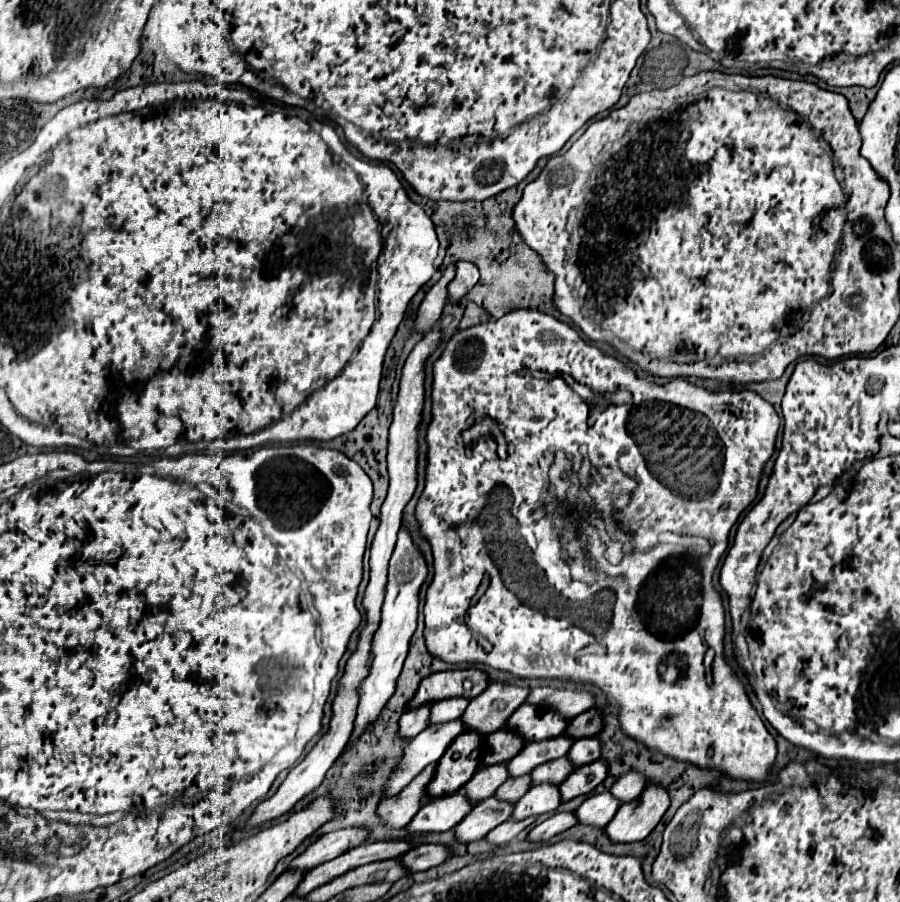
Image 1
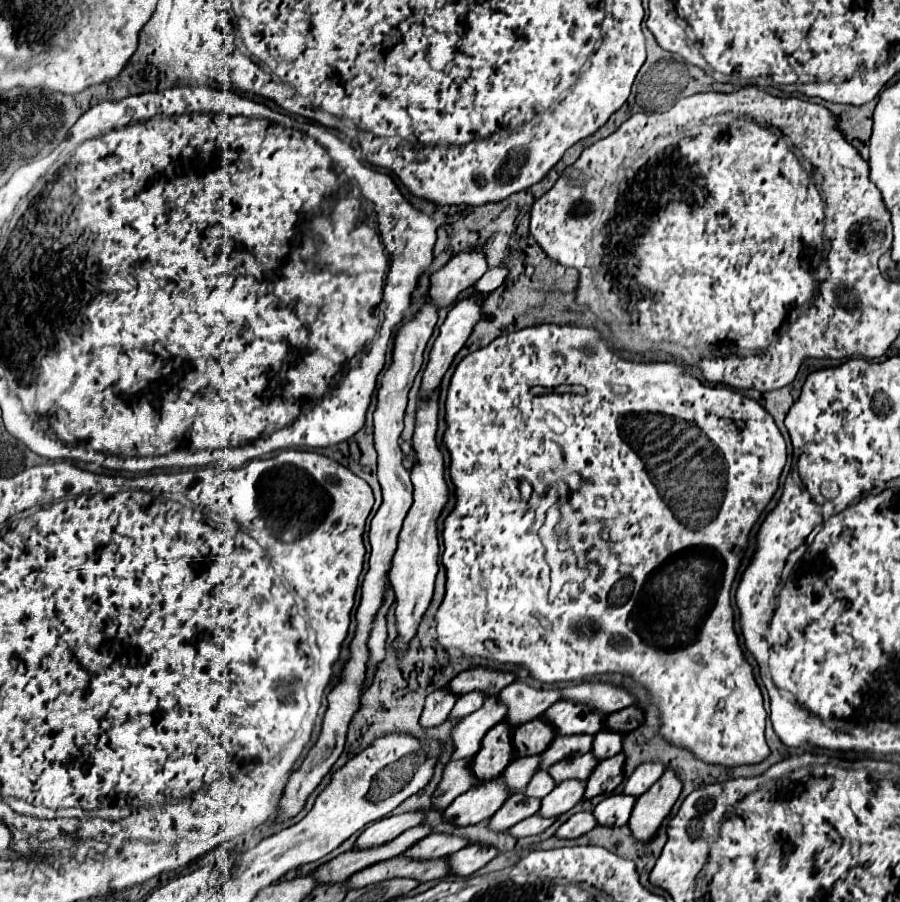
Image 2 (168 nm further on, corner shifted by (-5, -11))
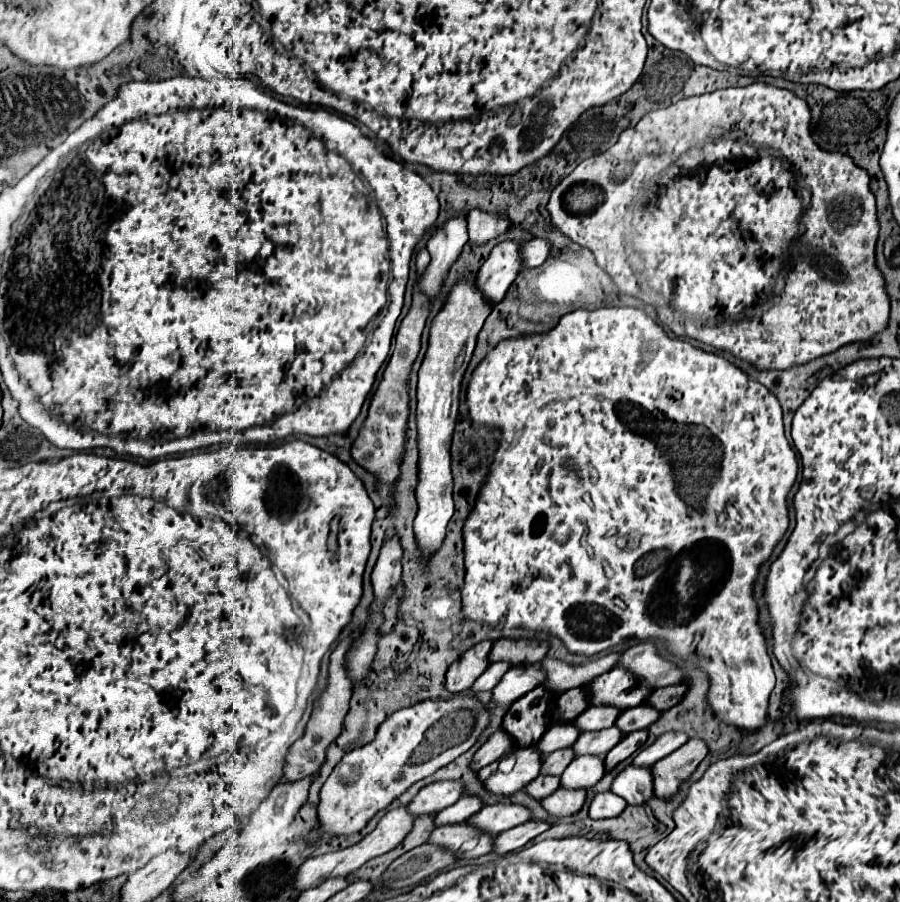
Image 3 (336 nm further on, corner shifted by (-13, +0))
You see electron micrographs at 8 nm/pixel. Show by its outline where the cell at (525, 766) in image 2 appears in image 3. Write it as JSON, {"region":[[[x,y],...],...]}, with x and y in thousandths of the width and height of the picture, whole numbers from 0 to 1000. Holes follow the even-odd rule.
{"region":[[[614,802],[594,828],[599,830],[599,835],[603,839],[608,839],[610,835],[614,835],[619,830],[634,828],[641,817],[643,817],[643,810],[641,810],[639,804],[634,804],[634,802]]]}

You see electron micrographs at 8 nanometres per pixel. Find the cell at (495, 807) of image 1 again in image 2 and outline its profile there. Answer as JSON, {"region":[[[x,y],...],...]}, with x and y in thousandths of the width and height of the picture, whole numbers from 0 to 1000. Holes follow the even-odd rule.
{"region":[[[581,878],[568,880],[561,891],[550,900],[550,905],[543,909],[543,916],[548,920],[566,920],[568,916],[572,916],[574,911],[583,909],[586,905],[592,905],[599,900],[601,887],[599,885],[588,885]]]}

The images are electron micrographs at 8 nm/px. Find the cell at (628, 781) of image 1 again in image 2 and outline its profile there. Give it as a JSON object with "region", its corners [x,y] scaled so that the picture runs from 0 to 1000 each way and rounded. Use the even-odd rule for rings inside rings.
{"region":[[[717,845],[717,847],[710,847],[706,851],[706,856],[699,860],[699,865],[694,867],[694,880],[701,880],[701,882],[712,882],[726,867],[730,867],[737,858],[739,849],[734,845]]]}

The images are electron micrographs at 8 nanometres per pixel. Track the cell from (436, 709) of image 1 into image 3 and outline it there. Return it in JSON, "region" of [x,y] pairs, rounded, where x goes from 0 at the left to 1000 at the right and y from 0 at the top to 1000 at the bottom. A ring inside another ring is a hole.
{"region":[[[546,735],[543,739],[541,739],[541,744],[526,757],[526,762],[523,762],[523,766],[526,768],[534,768],[534,766],[546,766],[554,755],[557,755],[557,751],[561,748],[561,744],[566,742],[566,737],[563,735]]]}

